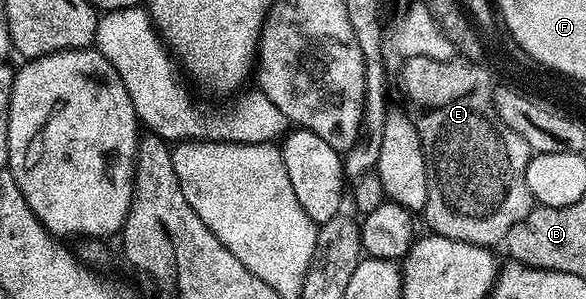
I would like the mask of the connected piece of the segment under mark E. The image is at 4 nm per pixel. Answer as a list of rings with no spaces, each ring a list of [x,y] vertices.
[[[410,57],[399,65],[400,91],[408,102],[406,114],[420,138],[428,170],[430,193],[422,212],[423,218],[432,219],[427,230],[433,235],[489,249],[495,248],[495,243],[496,246],[503,244],[506,233],[532,211],[534,200],[526,185],[530,148],[514,129],[504,124],[502,117],[498,117],[496,103],[492,100],[494,82],[489,74],[484,75],[484,65],[463,57],[446,60]]]

